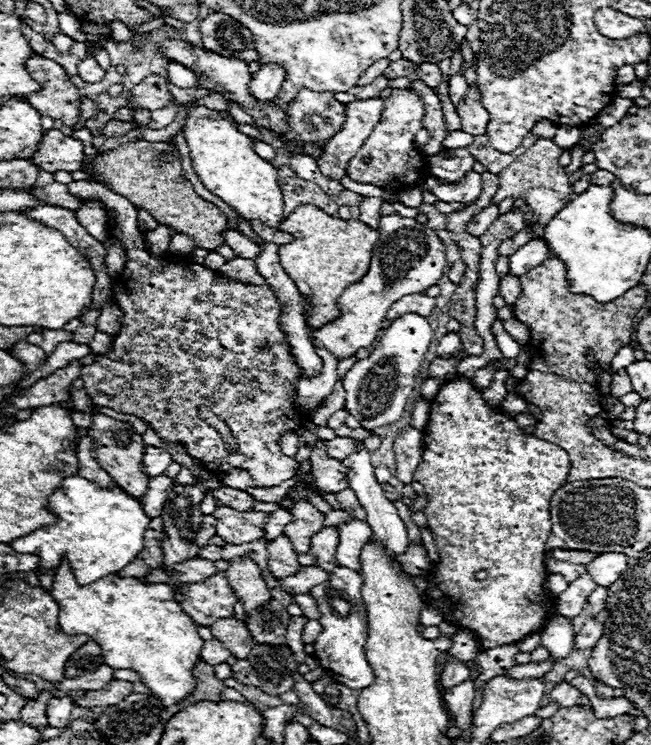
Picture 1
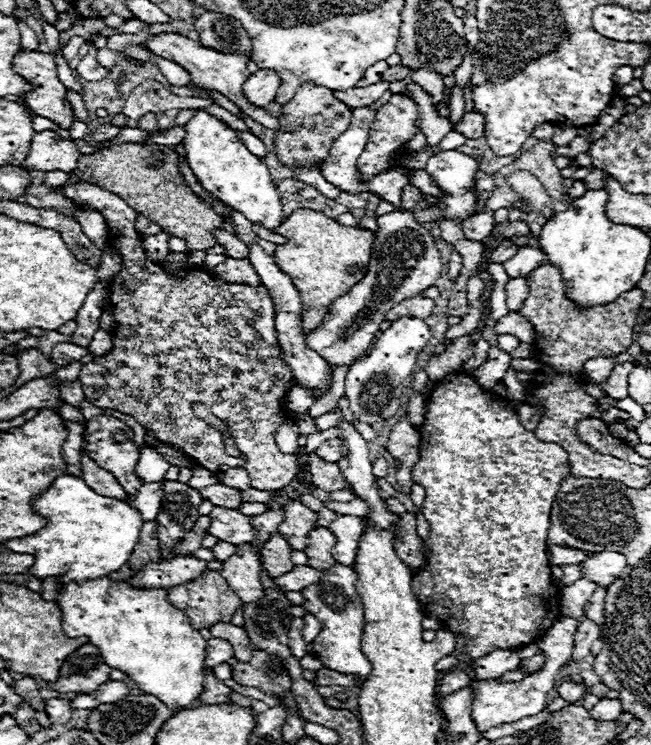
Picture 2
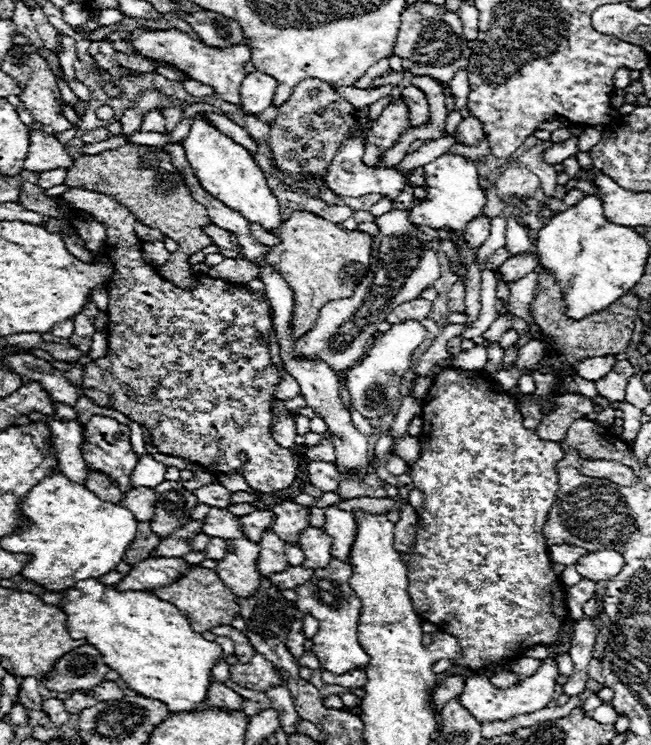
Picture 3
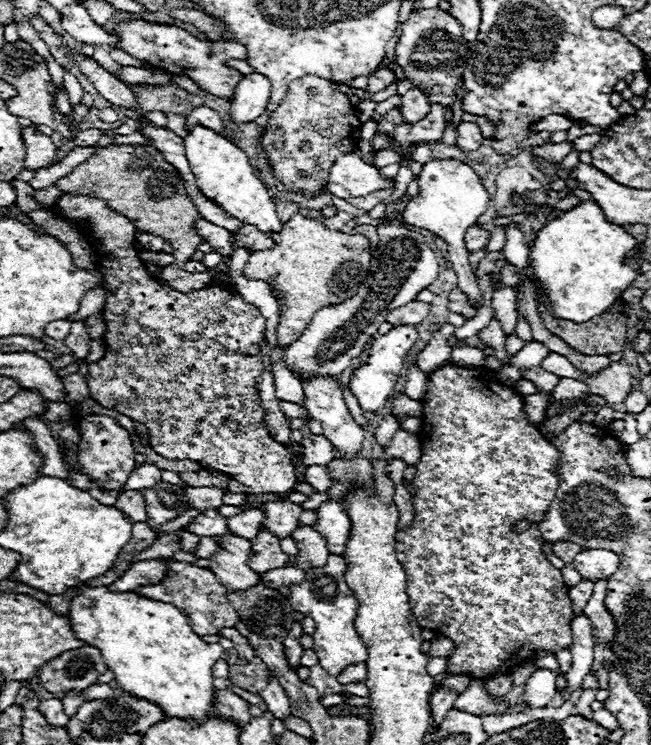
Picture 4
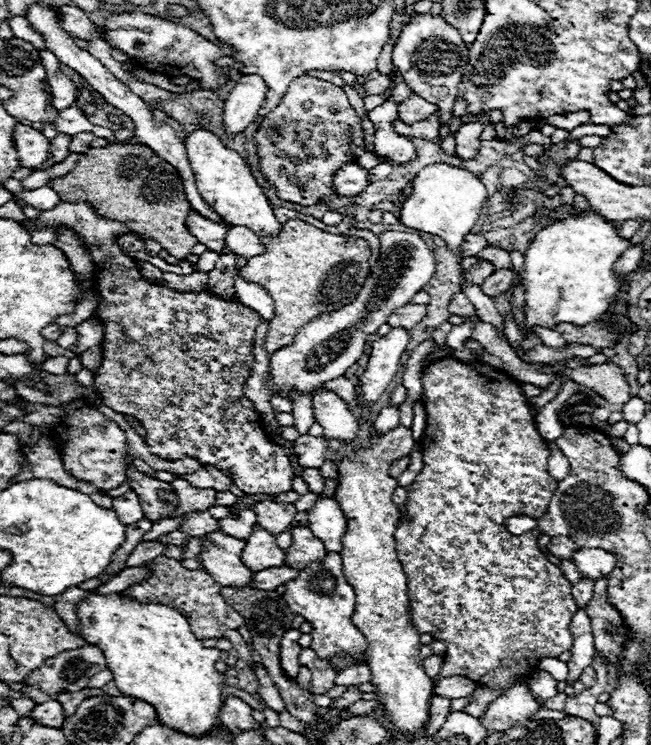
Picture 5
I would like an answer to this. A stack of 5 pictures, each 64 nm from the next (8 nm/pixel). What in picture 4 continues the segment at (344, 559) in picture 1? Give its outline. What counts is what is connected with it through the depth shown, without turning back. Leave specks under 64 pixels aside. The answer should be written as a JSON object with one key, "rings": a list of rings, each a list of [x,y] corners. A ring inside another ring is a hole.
{"rings":[[[326,500],[324,504],[320,504],[316,508],[316,524],[314,528],[328,538],[328,552],[330,554],[344,554],[346,548],[346,540],[350,534],[350,518],[344,512],[344,508],[340,506],[340,502],[332,502]]]}

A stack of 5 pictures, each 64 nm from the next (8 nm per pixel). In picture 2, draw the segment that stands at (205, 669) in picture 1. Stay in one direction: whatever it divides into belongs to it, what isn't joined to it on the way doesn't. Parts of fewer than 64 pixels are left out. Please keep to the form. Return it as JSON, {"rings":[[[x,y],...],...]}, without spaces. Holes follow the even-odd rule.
{"rings":[[[206,670],[206,680],[204,680],[204,692],[200,694],[200,702],[202,704],[232,704],[230,698],[230,688],[224,686],[214,674],[212,670]]]}

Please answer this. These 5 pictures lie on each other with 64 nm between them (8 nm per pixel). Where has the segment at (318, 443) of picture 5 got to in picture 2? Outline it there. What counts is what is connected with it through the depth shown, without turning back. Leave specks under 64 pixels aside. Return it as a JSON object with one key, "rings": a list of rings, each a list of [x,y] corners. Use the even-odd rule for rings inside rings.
{"rings":[[[334,438],[334,440],[326,440],[324,444],[320,444],[316,448],[316,452],[322,460],[328,460],[328,462],[338,462],[340,456],[342,456],[342,440]]]}

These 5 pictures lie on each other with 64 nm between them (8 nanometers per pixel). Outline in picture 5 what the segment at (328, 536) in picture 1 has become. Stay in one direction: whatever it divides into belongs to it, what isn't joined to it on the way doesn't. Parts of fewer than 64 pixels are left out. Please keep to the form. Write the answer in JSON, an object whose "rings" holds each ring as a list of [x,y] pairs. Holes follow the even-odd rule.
{"rings":[[[306,526],[292,528],[292,538],[292,546],[286,550],[286,566],[302,570],[308,562],[318,562],[326,556],[324,544]]]}

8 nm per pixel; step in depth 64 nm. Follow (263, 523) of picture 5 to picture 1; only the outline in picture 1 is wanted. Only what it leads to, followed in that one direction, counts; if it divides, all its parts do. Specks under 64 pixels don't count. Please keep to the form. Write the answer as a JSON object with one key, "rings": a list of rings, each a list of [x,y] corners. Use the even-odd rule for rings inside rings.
{"rings":[[[304,500],[294,502],[288,510],[294,516],[294,520],[292,524],[284,526],[284,534],[292,540],[296,552],[308,552],[312,534],[324,528],[324,514]]]}

